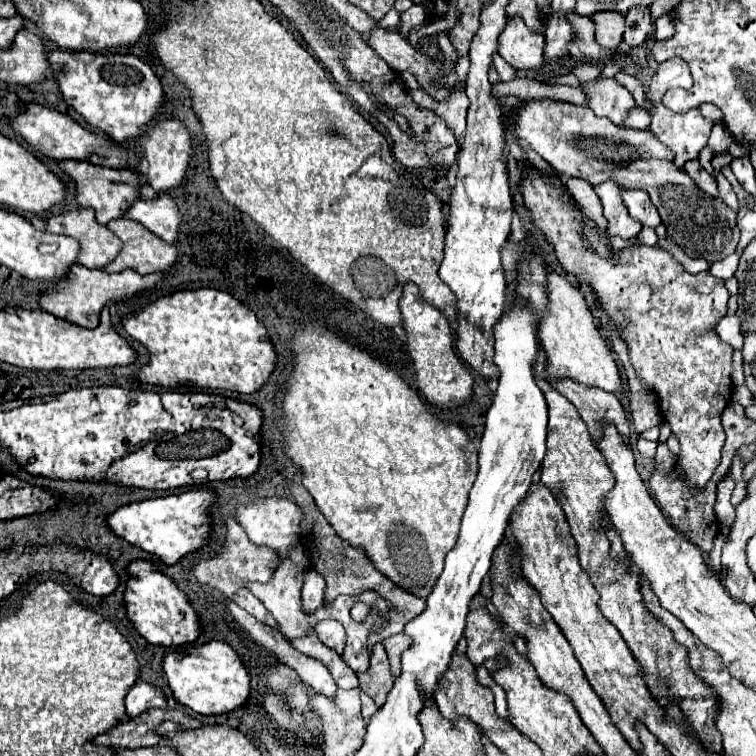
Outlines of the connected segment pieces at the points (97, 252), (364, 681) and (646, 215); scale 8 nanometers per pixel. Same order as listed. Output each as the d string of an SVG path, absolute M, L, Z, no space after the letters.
M79 208L51 216L45 230L75 238L81 246L77 262L85 268L103 268L119 254L119 248L123 246L115 234L107 232L107 226L101 226L95 220L93 208Z
M377 644L373 648L369 670L363 672L363 674L359 674L357 678L361 682L361 690L367 692L373 698L373 702L377 704L377 708L381 708L385 704L387 694L393 688L393 676L391 676L389 664L387 664L387 654L385 654L385 650L383 650L381 644Z
M623 190L621 196L623 196L623 202L625 202L631 218L635 218L643 226L651 226L651 228L657 228L661 224L657 208L653 206L647 192L643 192L643 190Z

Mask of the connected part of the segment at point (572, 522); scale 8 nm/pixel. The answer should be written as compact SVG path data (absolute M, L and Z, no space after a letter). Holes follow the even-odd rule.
M537 376L537 384L547 398L549 408L549 426L547 426L547 454L541 466L541 482L553 492L555 500L563 508L567 522L571 526L571 536L577 542L577 556L583 570L589 574L593 586L599 592L599 610L611 620L611 624L625 638L631 654L641 664L645 672L645 684L657 704L667 708L669 704L677 704L691 724L691 732L695 738L715 754L723 752L721 736L715 728L715 718L719 712L719 700L699 676L695 676L687 664L687 650L681 644L675 644L671 630L665 624L659 624L641 604L637 576L629 572L625 564L615 564L609 558L611 544L607 544L607 536L599 532L599 516L603 512L603 496L615 485L615 478L607 466L605 457L595 446L594 440L587 432L587 426L575 412L575 406L561 396L549 382ZM669 652L669 660L667 660Z

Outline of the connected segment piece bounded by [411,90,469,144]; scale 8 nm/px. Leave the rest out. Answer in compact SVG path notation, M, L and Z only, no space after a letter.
M411 90L413 100L419 106L431 108L435 114L443 116L447 120L447 126L455 132L455 138L461 144L461 138L463 138L463 132L465 132L465 114L467 114L467 108L469 108L467 94L463 90L453 90L445 100L433 100L433 98L425 98L425 96L421 100L421 92L423 90Z

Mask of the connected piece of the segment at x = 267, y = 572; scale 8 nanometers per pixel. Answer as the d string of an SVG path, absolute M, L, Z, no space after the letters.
M227 518L227 538L225 538L223 548L221 548L211 560L201 560L199 564L195 564L191 572L193 572L193 576L195 576L199 582L203 582L203 584L207 584L207 586L223 592L227 598L231 598L233 602L237 602L237 604L239 604L243 610L247 610L251 616L255 616L255 618L261 620L263 624L269 624L271 628L275 628L275 618L273 618L273 616L263 608L263 604L259 604L259 600L257 600L255 596L251 596L251 592L247 592L247 588L243 588L243 586L245 586L245 582L267 582L267 580L271 580L271 576L273 576L273 572L277 570L277 566L279 566L279 556L277 556L271 548L253 544L253 542L247 538L243 526L237 524L233 518Z

